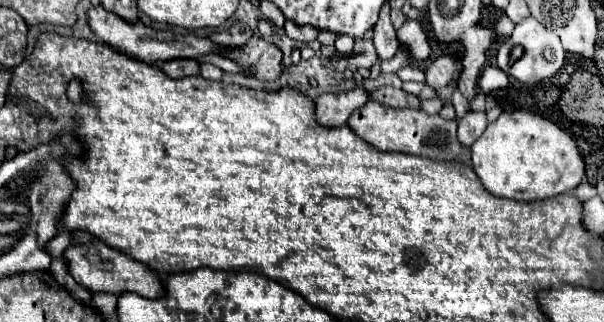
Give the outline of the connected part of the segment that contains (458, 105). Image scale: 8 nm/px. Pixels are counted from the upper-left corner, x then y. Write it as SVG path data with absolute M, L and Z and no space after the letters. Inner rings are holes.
M454 90L454 96L452 96L452 106L456 108L456 120L464 118L464 114L470 110L470 102L466 96L460 94L460 90Z

